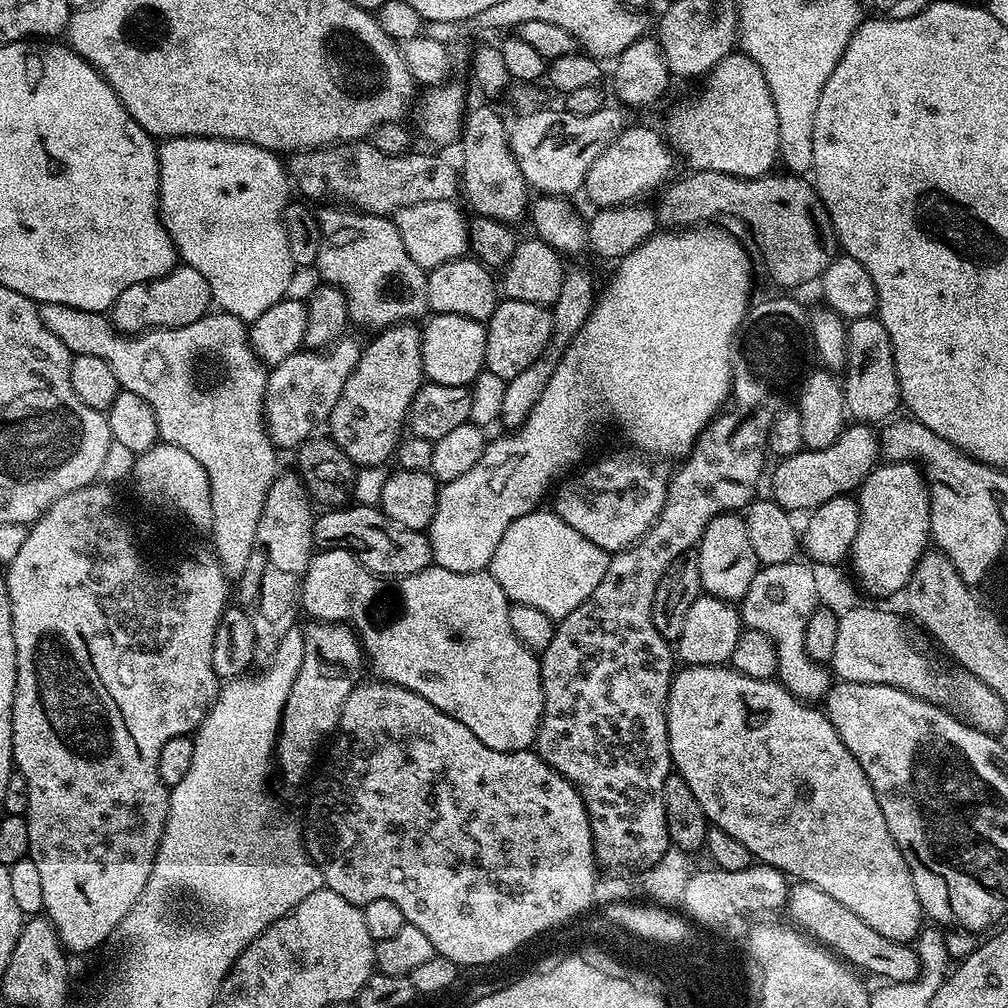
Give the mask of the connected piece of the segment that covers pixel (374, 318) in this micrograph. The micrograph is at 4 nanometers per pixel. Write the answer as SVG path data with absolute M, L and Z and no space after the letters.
M324 206L319 209L318 217L321 232L321 246L318 250L315 267L320 268L319 279L326 284L332 284L335 288L340 288L346 294L346 302L348 303L348 319L353 325L356 324L360 328L374 328L372 330L381 330L388 328L391 324L403 324L405 322L419 321L419 316L423 317L429 311L428 307L428 272L418 266L418 262L414 262L414 258L410 258L410 254L406 254L406 246L402 244L402 234L398 234L398 226L395 219L387 216L375 216L369 212L362 212L355 208L347 206Z

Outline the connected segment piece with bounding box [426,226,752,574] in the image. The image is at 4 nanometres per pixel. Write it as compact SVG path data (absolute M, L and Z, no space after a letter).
M697 226L691 230L657 231L648 240L642 241L632 253L615 265L617 266L616 273L613 274L608 289L604 293L602 291L599 293L592 308L592 313L586 318L585 325L574 334L573 340L565 353L562 354L561 361L558 362L557 369L554 370L554 374L546 383L545 390L539 395L538 402L534 403L534 408L530 410L524 424L511 434L504 434L508 436L500 436L497 440L489 439L484 445L482 458L478 462L474 462L474 466L470 466L470 470L466 470L466 474L462 474L462 478L445 484L439 489L436 498L436 513L426 529L426 535L432 547L435 567L454 570L458 574L485 571L492 563L494 550L498 550L498 542L502 542L502 534L506 534L506 530L518 518L537 511L541 507L540 499L548 491L549 495L553 491L554 485L565 479L581 463L579 460L584 456L584 447L588 444L588 435L591 434L592 427L595 424L602 423L603 420L617 424L624 431L625 438L633 444L631 447L633 449L641 448L641 450L636 449L641 453L653 452L656 456L687 457L705 428L717 416L721 415L722 409L729 403L732 395L732 374L734 371L732 335L736 331L736 335L741 331L742 325L745 323L745 321L743 322L744 315L747 317L750 312L748 295L752 292L752 260L748 257L747 250L730 233L723 232L720 228L723 227Z

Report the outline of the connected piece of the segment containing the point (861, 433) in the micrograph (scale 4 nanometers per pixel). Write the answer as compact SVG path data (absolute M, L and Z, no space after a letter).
M852 422L830 446L810 448L793 456L783 457L777 463L780 465L772 472L771 499L788 512L808 514L820 508L822 502L830 502L830 498L855 493L881 459L880 440L876 437L876 432L875 427Z

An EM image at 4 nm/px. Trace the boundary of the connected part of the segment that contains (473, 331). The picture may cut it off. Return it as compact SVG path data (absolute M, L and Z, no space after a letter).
M432 314L427 320L420 337L425 377L442 386L473 385L480 372L485 371L487 327L481 321L462 318L462 314Z

